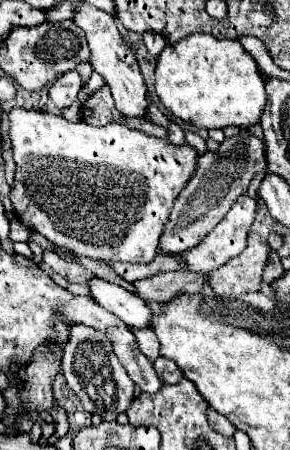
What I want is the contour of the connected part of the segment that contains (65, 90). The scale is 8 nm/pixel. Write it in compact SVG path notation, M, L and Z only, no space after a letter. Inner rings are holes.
M73 70L67 72L65 76L59 76L49 86L49 100L53 100L57 108L67 108L77 100L79 90L81 90L81 76L77 74L77 70Z

